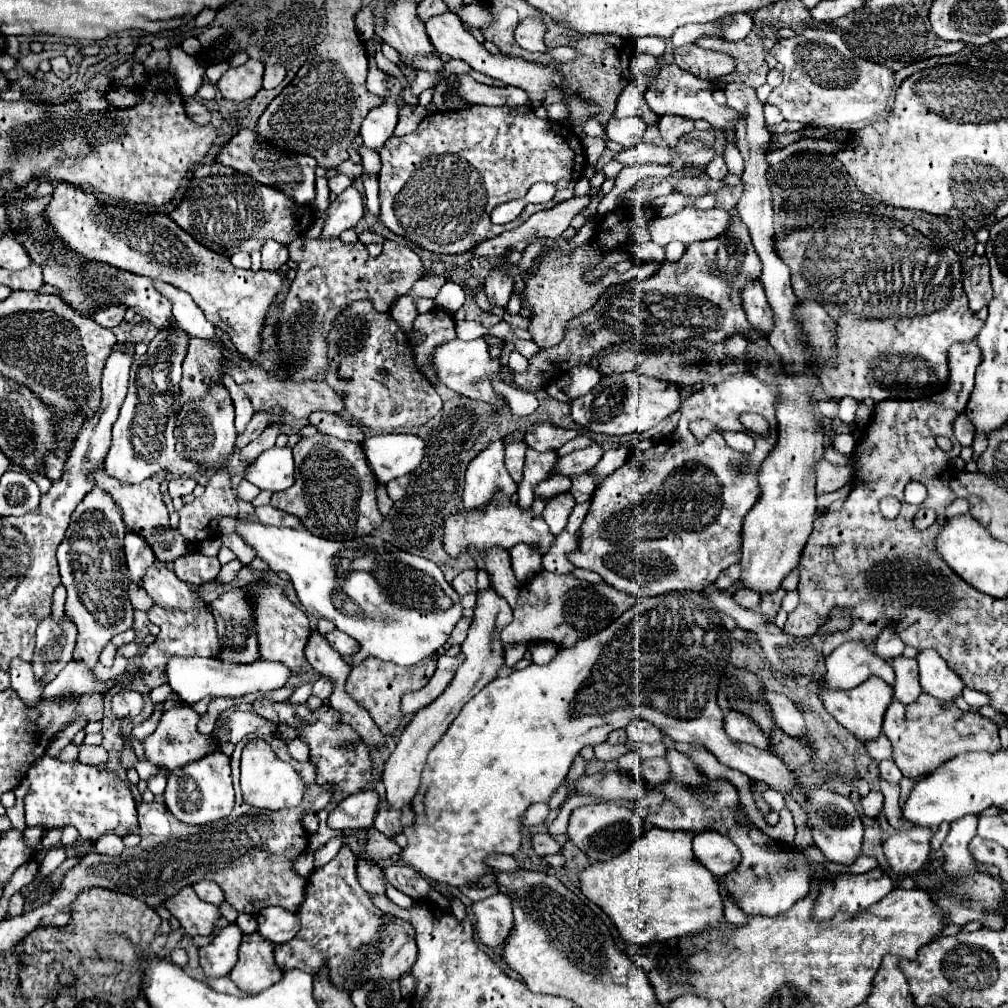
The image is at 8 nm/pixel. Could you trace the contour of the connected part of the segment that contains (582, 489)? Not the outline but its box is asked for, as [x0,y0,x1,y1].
[571,472,595,502]

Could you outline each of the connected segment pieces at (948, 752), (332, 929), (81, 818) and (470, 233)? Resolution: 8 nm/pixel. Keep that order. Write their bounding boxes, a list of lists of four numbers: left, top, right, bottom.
[[883,694,1001,778],[275,844,417,994],[25,754,139,844],[379,106,585,254]]

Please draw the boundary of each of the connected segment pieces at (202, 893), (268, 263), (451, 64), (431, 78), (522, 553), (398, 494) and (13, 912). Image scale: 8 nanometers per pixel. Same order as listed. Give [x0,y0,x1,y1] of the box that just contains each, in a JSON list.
[[193,880,225,904],[261,240,289,270],[443,60,471,76],[409,70,439,96],[511,544,541,584],[387,476,409,500],[9,892,25,916]]

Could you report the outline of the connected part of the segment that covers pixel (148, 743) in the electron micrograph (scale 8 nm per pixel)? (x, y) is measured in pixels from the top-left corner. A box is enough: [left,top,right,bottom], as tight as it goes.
[143,706,219,770]

